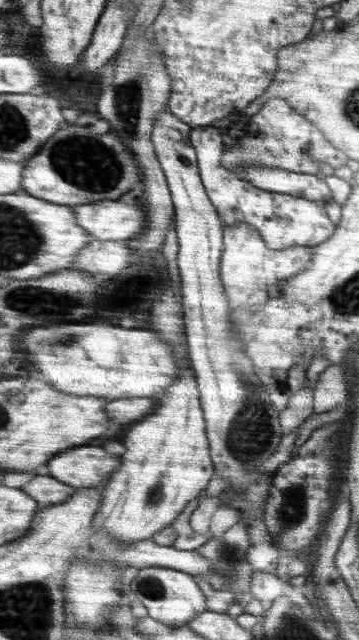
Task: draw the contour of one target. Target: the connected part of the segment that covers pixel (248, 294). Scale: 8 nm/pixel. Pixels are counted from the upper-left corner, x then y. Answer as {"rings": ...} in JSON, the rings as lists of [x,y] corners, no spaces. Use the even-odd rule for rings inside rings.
{"rings":[[[249,224],[227,225],[222,228],[223,255],[220,275],[231,309],[259,309],[270,298],[267,285],[277,285],[307,269],[315,257],[313,246],[295,246],[272,249],[264,243],[259,231]]]}

